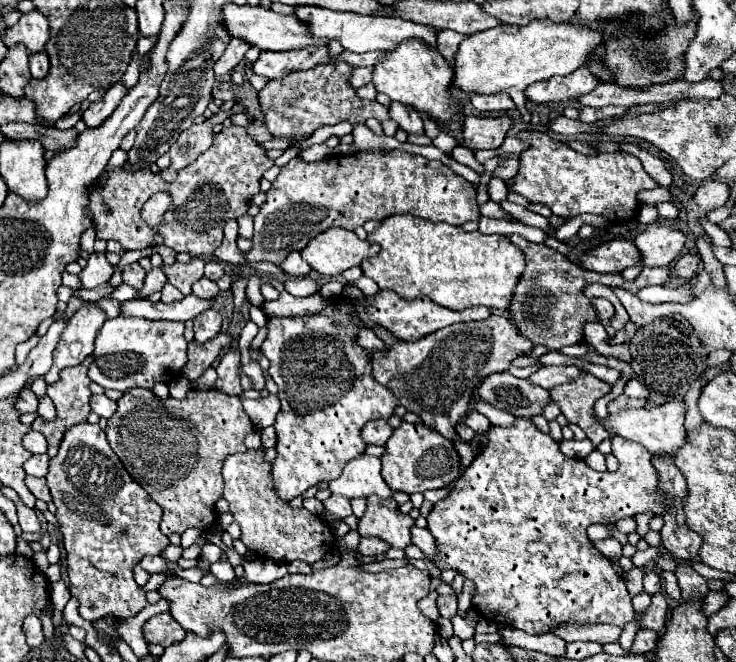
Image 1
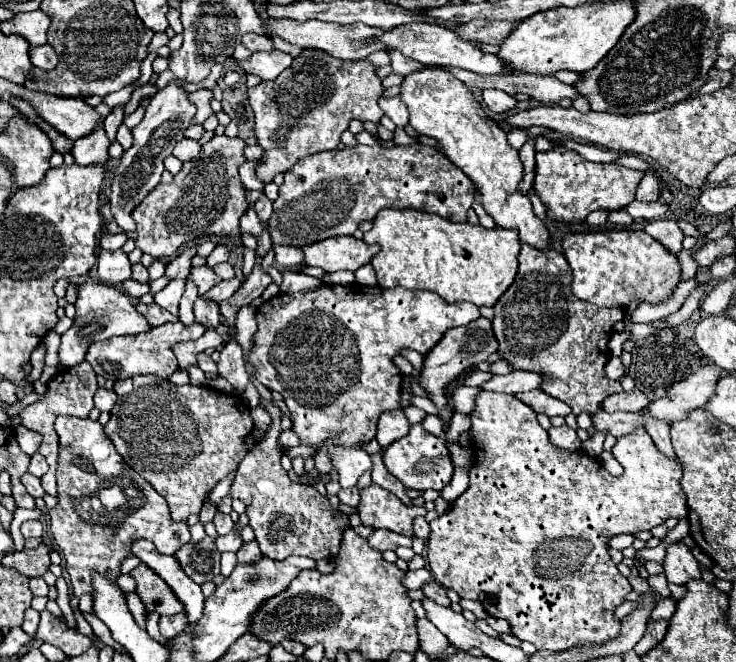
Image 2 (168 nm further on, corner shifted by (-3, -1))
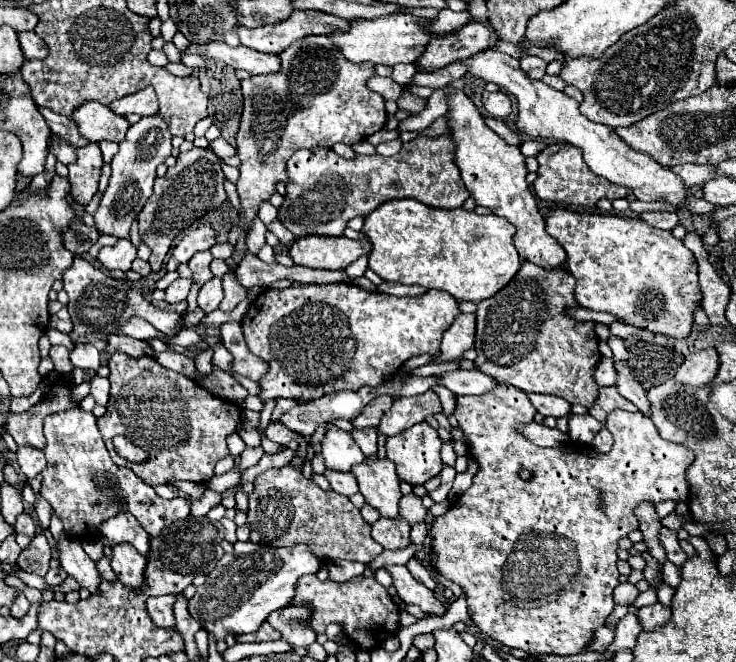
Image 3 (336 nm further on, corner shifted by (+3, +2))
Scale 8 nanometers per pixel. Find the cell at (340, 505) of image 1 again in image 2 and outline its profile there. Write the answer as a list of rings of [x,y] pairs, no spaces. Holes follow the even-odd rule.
[[[357,487],[355,489],[341,489],[337,493],[337,497],[339,497],[341,503],[345,503],[349,507],[357,507],[359,505],[359,491],[357,491]]]

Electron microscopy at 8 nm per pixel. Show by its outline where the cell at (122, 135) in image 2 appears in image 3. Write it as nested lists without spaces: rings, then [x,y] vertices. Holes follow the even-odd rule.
[[[87,102],[79,106],[71,114],[71,120],[77,122],[79,132],[91,142],[101,142],[101,140],[121,142],[131,126],[127,118],[117,116],[107,106],[101,106],[97,102]]]

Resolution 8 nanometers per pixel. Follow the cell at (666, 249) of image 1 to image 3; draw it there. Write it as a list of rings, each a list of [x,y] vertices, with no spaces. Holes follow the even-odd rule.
[[[659,210],[659,212],[643,212],[643,214],[639,214],[639,216],[641,216],[645,222],[649,222],[651,226],[663,228],[663,230],[673,230],[673,228],[679,224],[675,212]]]

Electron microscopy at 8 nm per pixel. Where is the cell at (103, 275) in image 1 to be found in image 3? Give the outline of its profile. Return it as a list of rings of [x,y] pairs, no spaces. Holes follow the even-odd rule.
[[[121,238],[113,246],[103,246],[99,250],[99,262],[105,270],[129,270],[131,262],[137,258],[137,248]]]

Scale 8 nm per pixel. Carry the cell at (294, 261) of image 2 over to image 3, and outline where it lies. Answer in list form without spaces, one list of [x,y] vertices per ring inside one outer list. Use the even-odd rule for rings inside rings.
[[[275,218],[267,228],[269,228],[269,232],[273,232],[273,234],[279,238],[279,242],[285,244],[285,246],[289,246],[289,244],[295,240],[295,236],[293,236],[277,218]]]

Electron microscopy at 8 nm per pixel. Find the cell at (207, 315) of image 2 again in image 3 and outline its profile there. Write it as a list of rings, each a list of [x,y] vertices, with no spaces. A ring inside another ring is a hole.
[[[211,278],[209,282],[205,282],[199,290],[199,306],[205,310],[205,312],[213,312],[219,308],[223,300],[223,288],[221,288],[221,278]]]

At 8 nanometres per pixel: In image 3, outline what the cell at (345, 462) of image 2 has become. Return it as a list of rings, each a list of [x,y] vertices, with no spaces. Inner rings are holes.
[[[343,430],[327,432],[321,444],[323,444],[321,454],[325,458],[325,466],[331,470],[349,472],[351,466],[355,466],[355,462],[361,462],[365,458],[357,442],[351,438],[351,434]]]

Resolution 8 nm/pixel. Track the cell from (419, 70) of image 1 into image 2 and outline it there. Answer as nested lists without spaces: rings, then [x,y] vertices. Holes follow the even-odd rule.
[[[425,67],[405,75],[399,97],[409,109],[409,125],[421,135],[435,137],[449,161],[475,183],[481,193],[483,209],[493,217],[495,225],[515,229],[523,243],[545,249],[549,233],[543,221],[533,213],[529,197],[517,193],[517,183],[523,175],[519,153],[507,143],[505,131],[495,121],[489,121],[471,89],[443,67]]]

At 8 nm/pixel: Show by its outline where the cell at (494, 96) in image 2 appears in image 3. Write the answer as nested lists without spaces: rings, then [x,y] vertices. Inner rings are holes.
[[[485,92],[483,94],[483,106],[495,118],[507,118],[511,114],[511,100],[505,92],[495,92],[495,94]]]

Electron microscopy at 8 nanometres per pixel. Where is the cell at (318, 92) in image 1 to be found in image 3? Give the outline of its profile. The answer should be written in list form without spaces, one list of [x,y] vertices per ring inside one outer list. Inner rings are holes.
[[[327,36],[301,38],[277,56],[281,60],[281,70],[277,74],[241,80],[245,104],[241,128],[235,136],[237,156],[241,160],[237,180],[241,214],[237,218],[237,228],[231,230],[231,244],[251,230],[259,206],[277,192],[275,186],[279,182],[289,182],[287,160],[293,152],[315,146],[333,148],[337,142],[351,146],[367,140],[387,122],[385,100],[365,86],[375,74],[373,62],[349,62]]]

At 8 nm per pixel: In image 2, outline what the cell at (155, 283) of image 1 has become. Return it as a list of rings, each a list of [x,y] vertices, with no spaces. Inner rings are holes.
[[[195,247],[185,249],[179,257],[175,257],[173,261],[167,263],[165,267],[165,277],[169,279],[185,279],[191,271],[191,257],[195,255]]]

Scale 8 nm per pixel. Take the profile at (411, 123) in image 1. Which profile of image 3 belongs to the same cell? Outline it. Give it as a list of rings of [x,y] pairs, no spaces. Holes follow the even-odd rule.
[[[371,76],[367,86],[369,86],[369,90],[381,94],[385,100],[393,100],[393,102],[399,100],[401,90],[403,90],[393,78],[381,78],[381,76]]]

